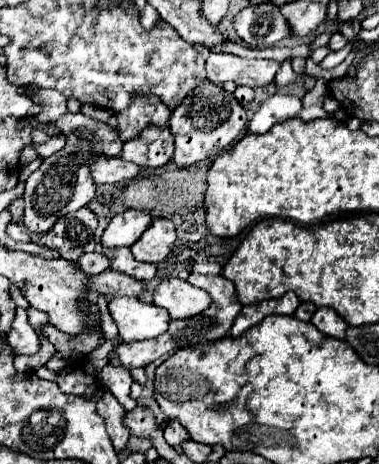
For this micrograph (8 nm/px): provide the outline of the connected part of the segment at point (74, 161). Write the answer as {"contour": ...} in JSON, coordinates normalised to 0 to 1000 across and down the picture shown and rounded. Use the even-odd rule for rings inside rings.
{"contour":[[[166,246],[150,259],[150,267],[177,293],[172,319],[119,341],[108,358],[66,392],[61,487],[71,487],[71,496],[92,504],[113,504],[119,496],[129,496],[129,487],[140,487],[150,470],[208,453],[251,422],[251,392],[240,379],[240,362],[235,362],[240,341],[251,336],[303,341],[319,332],[319,319],[325,319],[325,302],[309,293],[309,280],[272,276],[272,267],[261,263],[240,263],[245,272],[240,289],[230,293],[208,289],[208,297],[203,297],[203,246]]]}

